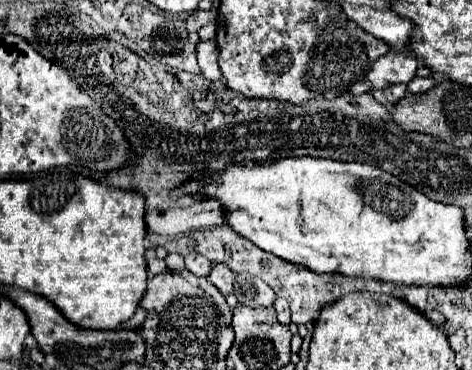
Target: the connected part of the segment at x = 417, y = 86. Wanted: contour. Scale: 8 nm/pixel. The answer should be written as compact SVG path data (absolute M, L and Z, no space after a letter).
M413 77L413 81L409 81L409 91L411 93L425 93L433 87L433 77Z

